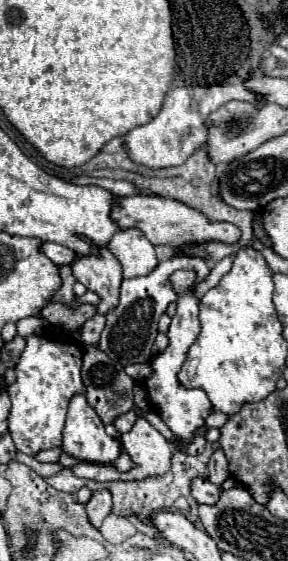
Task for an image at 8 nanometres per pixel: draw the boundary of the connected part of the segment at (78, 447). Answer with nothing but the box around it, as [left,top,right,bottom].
[62,394,120,464]

